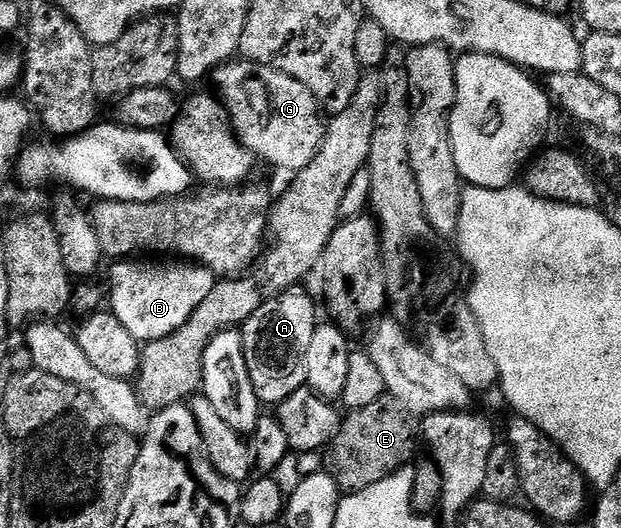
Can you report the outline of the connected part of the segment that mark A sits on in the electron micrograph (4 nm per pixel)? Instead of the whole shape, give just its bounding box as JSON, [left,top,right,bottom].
[241,288,320,404]

